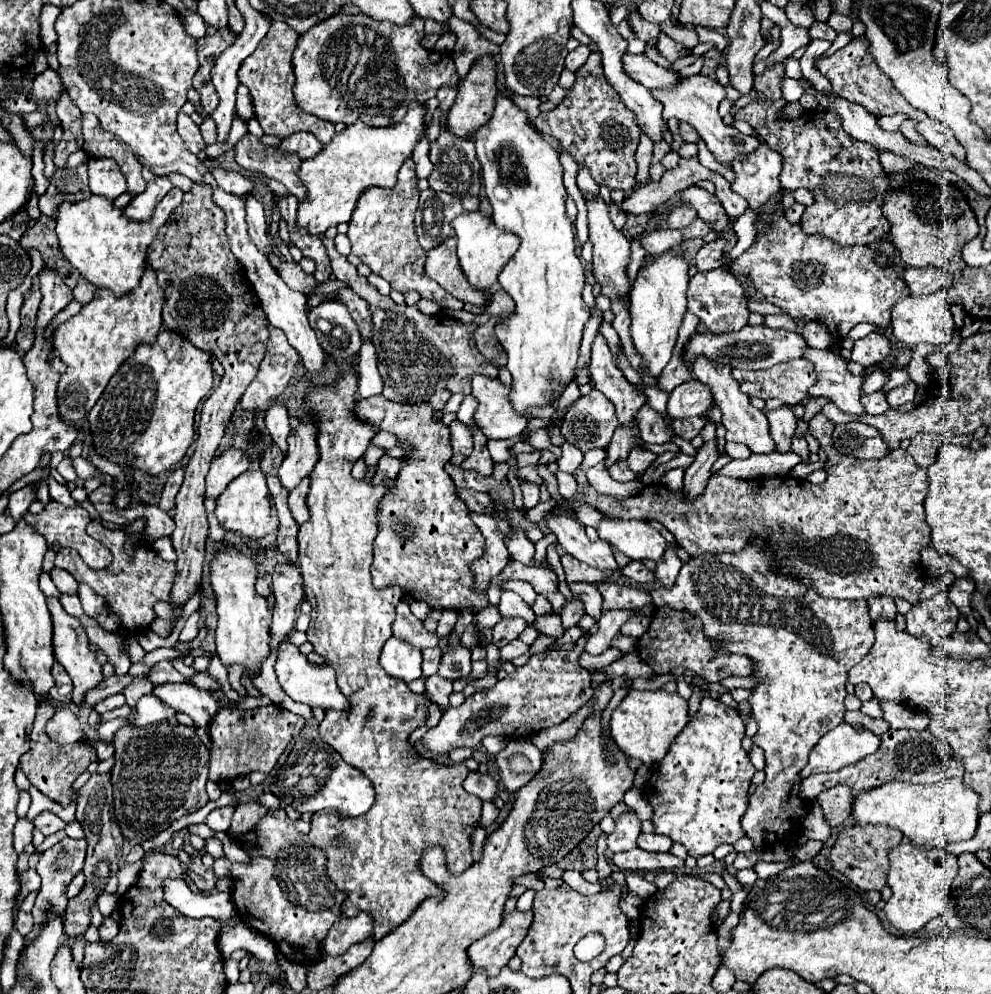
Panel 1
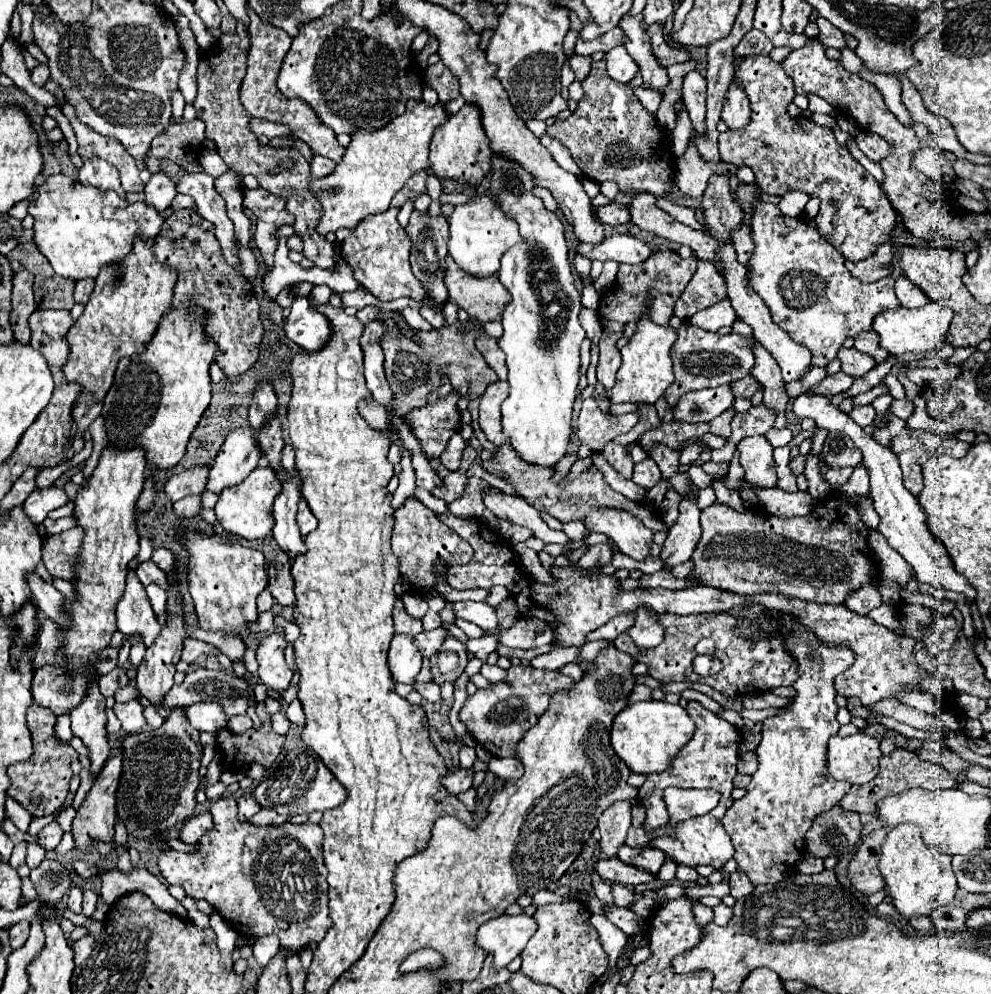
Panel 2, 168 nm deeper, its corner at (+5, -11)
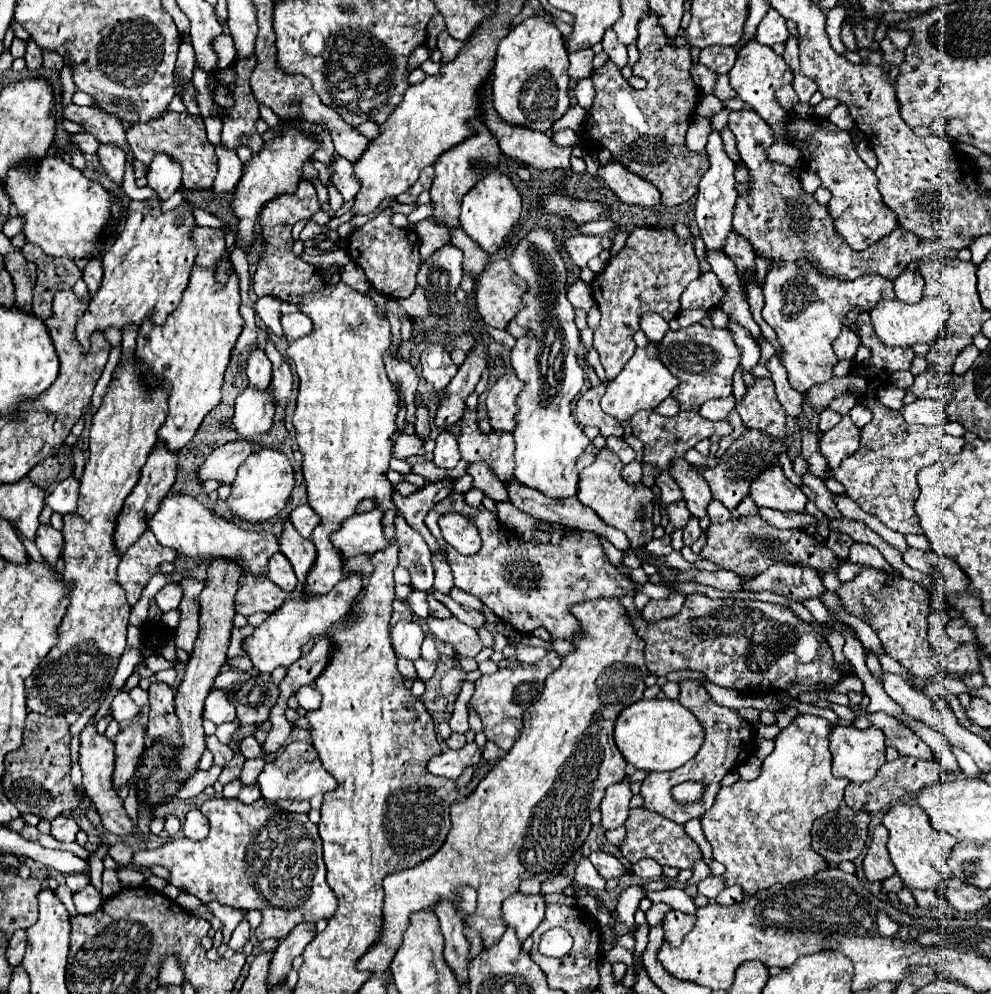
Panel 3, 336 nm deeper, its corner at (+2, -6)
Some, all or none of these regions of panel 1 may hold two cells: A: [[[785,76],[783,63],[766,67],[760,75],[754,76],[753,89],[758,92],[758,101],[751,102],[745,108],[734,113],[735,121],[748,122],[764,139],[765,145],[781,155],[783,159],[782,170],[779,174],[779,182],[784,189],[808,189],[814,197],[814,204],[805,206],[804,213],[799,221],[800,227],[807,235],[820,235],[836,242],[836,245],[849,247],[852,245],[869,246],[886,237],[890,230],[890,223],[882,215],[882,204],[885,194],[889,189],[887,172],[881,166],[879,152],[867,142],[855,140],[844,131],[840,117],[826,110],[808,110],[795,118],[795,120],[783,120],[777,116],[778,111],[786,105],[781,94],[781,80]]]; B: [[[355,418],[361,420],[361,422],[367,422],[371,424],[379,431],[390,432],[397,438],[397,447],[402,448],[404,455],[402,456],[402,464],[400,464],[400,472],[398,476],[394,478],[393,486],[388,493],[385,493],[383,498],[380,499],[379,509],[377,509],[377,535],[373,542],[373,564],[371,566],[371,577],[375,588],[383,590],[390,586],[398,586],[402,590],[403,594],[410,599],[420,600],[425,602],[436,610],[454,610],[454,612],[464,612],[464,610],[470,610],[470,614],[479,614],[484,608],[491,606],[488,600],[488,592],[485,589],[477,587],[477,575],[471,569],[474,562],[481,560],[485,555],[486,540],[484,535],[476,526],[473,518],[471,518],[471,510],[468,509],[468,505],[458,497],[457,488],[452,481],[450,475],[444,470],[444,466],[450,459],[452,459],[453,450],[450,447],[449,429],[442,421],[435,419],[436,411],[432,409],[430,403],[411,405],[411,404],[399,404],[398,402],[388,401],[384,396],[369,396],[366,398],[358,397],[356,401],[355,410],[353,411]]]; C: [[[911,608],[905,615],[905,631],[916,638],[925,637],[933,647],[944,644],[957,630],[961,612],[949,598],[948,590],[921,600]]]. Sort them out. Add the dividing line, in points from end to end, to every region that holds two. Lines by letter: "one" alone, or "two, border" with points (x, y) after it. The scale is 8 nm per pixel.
A: one
B: one
C: one

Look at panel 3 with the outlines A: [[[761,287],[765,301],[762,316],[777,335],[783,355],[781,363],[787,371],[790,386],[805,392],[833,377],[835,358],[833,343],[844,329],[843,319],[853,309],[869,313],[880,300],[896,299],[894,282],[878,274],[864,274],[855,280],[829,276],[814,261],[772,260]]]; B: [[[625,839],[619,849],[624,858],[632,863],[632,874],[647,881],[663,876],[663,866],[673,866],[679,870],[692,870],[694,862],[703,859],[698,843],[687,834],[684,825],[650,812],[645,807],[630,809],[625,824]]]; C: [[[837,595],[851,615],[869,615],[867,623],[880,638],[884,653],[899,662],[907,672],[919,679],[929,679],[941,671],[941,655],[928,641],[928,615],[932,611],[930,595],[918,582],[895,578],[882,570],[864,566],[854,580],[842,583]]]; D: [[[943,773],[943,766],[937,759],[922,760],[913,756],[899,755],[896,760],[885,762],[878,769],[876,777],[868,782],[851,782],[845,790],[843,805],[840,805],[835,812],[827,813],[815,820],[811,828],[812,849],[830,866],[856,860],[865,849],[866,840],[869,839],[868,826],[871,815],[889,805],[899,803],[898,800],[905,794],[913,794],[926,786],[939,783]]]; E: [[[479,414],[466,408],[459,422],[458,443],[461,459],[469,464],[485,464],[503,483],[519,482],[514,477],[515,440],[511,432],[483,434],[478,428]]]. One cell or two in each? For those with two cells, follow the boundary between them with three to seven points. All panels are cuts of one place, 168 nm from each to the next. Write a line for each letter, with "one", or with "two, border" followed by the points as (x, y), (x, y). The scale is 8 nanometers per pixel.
A: one
B: two, border (632, 863), (637, 859), (649, 857), (653, 858), (662, 867)
C: one
D: two, border (843, 803), (845, 802), (856, 809), (866, 811), (870, 815)
E: one

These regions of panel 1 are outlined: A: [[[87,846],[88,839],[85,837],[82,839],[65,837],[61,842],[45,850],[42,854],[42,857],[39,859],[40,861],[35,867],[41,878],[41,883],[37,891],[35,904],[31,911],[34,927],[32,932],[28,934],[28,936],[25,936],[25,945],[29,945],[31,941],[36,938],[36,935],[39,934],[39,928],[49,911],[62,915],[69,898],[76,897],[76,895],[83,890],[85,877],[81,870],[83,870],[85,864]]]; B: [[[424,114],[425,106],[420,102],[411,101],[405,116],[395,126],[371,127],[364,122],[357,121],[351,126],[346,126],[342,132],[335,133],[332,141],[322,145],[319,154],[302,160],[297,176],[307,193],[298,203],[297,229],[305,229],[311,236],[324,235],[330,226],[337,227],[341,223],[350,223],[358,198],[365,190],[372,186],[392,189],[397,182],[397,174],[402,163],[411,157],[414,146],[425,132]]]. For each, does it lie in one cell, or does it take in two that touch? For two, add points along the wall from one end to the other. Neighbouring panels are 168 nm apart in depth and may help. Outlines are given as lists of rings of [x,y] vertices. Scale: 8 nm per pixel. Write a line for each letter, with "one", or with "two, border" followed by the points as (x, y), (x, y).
A: two, border (80, 870), (69, 881), (66, 888), (66, 896), (68, 898)
B: one

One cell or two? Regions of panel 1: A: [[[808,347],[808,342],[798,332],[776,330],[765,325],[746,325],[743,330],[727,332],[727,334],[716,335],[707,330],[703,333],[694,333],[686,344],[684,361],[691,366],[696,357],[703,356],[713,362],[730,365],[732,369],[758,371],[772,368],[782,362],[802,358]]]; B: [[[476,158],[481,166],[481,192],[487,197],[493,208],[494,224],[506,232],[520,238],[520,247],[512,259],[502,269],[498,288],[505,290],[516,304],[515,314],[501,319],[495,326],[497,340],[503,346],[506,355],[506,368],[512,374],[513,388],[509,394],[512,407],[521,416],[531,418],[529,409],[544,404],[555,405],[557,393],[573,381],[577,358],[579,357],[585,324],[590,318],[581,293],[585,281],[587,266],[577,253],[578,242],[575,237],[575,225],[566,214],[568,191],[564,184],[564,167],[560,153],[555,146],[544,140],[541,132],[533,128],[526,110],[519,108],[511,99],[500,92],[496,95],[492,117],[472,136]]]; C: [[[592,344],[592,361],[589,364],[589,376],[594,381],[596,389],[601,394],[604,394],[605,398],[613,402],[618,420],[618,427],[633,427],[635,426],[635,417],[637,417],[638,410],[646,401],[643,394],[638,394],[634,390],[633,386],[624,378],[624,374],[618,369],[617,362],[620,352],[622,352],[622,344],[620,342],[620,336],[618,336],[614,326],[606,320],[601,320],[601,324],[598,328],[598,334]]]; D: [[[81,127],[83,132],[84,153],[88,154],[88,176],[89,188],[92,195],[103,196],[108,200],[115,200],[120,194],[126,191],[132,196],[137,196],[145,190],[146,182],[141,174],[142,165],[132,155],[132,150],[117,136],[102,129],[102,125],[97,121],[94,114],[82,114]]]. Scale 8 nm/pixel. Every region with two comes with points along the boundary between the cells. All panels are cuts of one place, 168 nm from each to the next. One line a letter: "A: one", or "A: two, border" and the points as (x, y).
A: one
B: one
C: two, border (598, 333), (605, 340), (611, 356), (616, 362)
D: two, border (88, 159), (91, 157), (109, 157), (119, 168), (125, 180), (127, 190)

